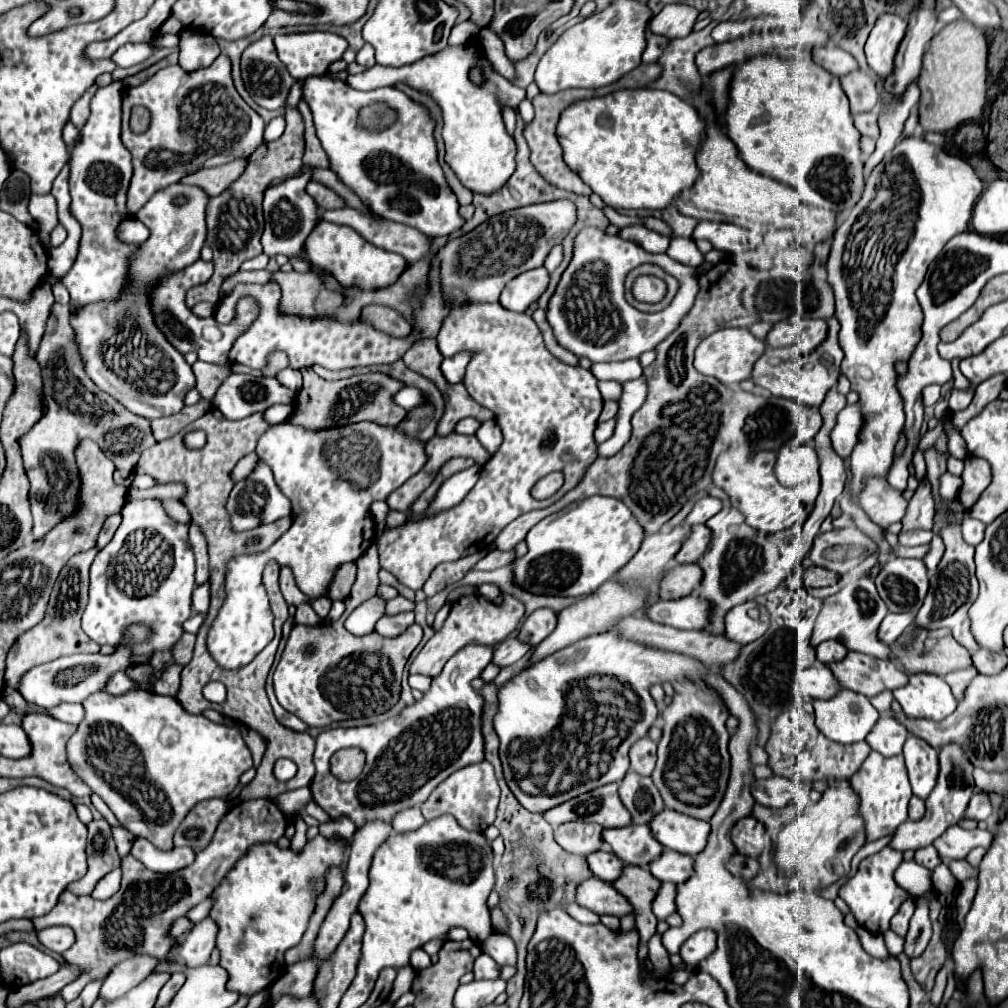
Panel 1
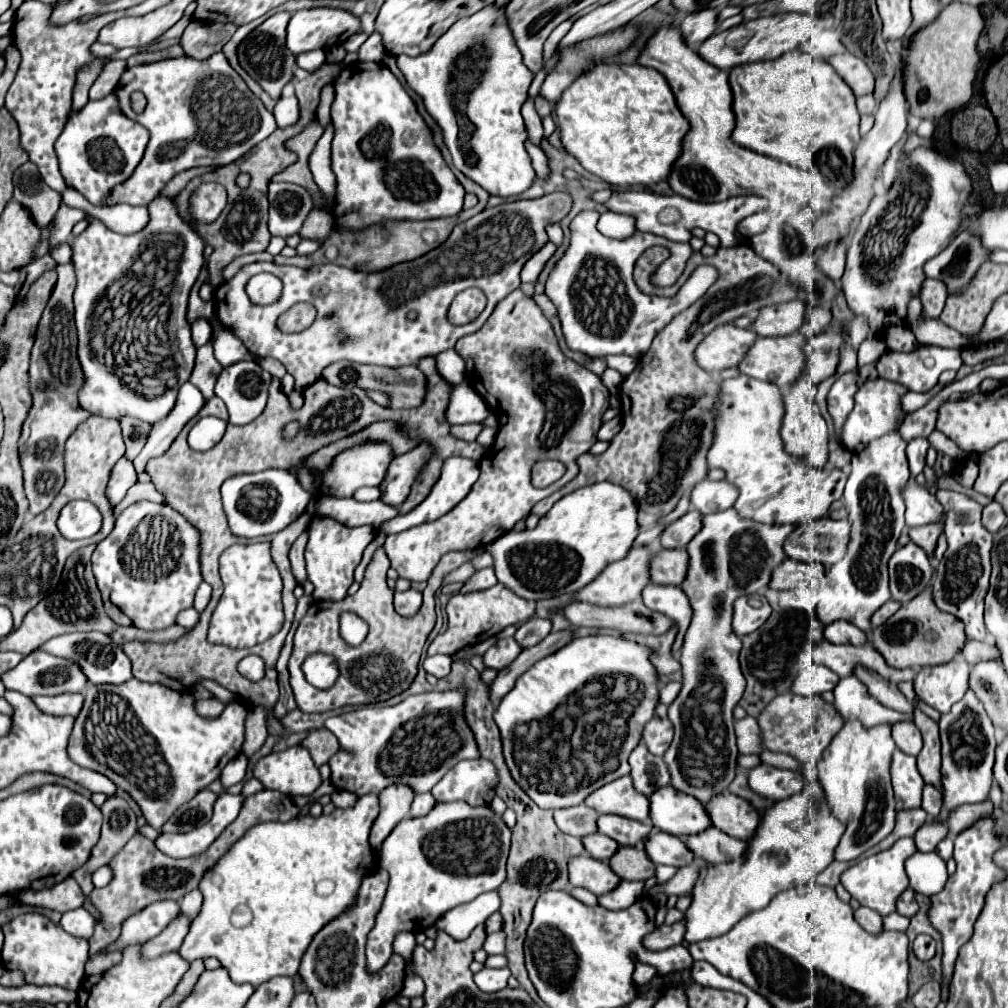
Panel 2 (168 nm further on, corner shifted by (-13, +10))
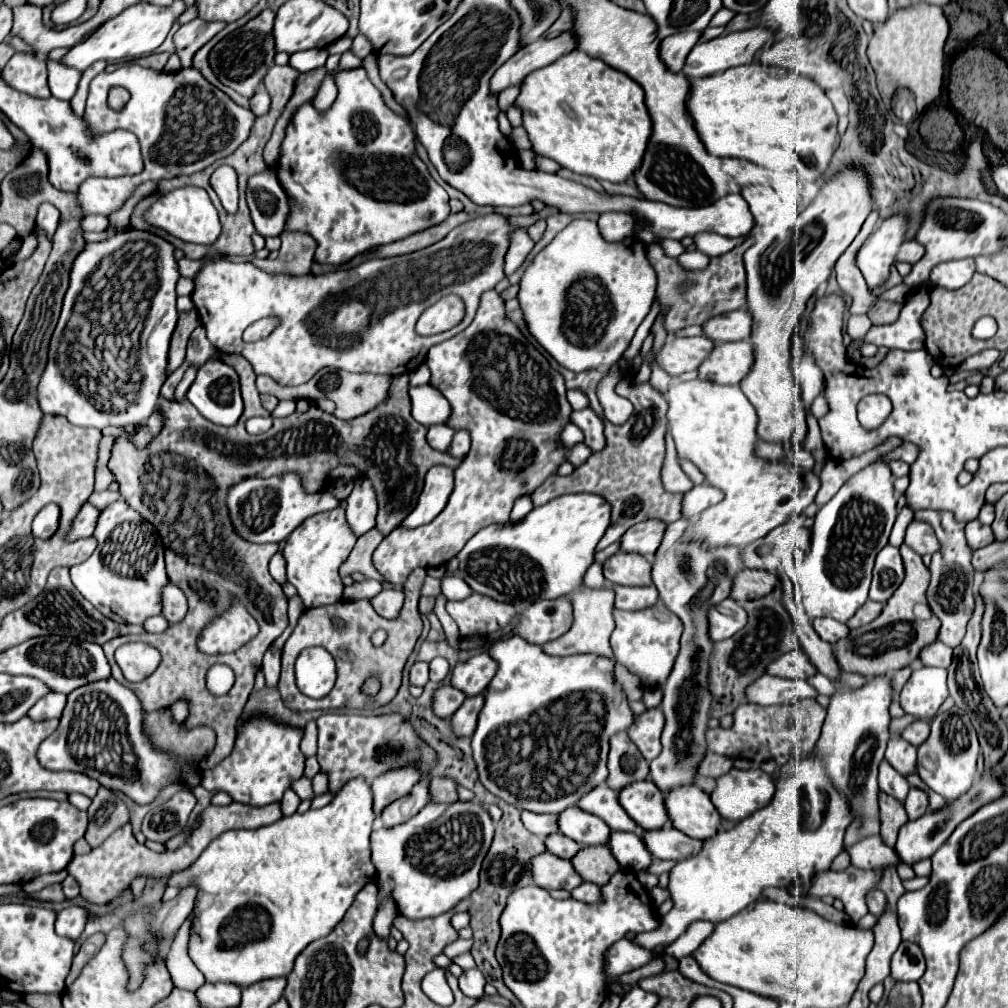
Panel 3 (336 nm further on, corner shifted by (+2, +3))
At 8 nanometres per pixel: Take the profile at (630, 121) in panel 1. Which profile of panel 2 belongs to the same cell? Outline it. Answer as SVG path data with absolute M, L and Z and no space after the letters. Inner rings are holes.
M601 62L591 70L583 72L573 80L569 88L563 90L555 104L555 124L559 128L559 138L563 148L575 156L581 166L611 186L649 186L667 180L671 172L671 162L679 156L679 146L683 134L687 134L687 120L683 118L677 102L667 86L663 74L653 68L643 68L639 64L607 64Z

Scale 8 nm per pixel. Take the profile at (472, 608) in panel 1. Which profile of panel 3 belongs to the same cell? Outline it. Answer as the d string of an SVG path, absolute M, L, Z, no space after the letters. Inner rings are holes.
M472 593L464 601L446 601L448 613L454 617L460 629L460 637L470 635L492 635L498 629L508 627L518 615L516 607L508 603L492 601L480 593Z

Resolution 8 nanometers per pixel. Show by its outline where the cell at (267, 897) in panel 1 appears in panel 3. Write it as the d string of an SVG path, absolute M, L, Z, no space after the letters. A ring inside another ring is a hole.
M362 777L348 781L340 793L334 795L334 799L322 807L322 809L310 809L304 815L294 813L290 817L282 817L280 821L268 825L268 827L258 827L258 829L238 829L238 831L226 831L222 833L218 839L212 841L212 845L208 845L204 849L204 853L198 857L198 861L194 865L190 865L188 869L174 873L168 879L168 885L184 889L184 885L188 885L188 881L196 881L196 905L192 909L192 927L190 927L190 941L188 941L188 955L194 961L194 965L204 973L208 983L232 983L238 987L248 987L254 985L258 981L264 979L272 979L272 977L286 977L292 971L294 959L296 955L312 941L326 937L336 923L340 923L340 919L344 917L344 913L348 911L348 907L354 901L354 895L368 883L374 879L374 865L370 861L370 833L372 833L372 823L374 823L374 811L372 811L372 793L370 793L370 783L364 781Z

